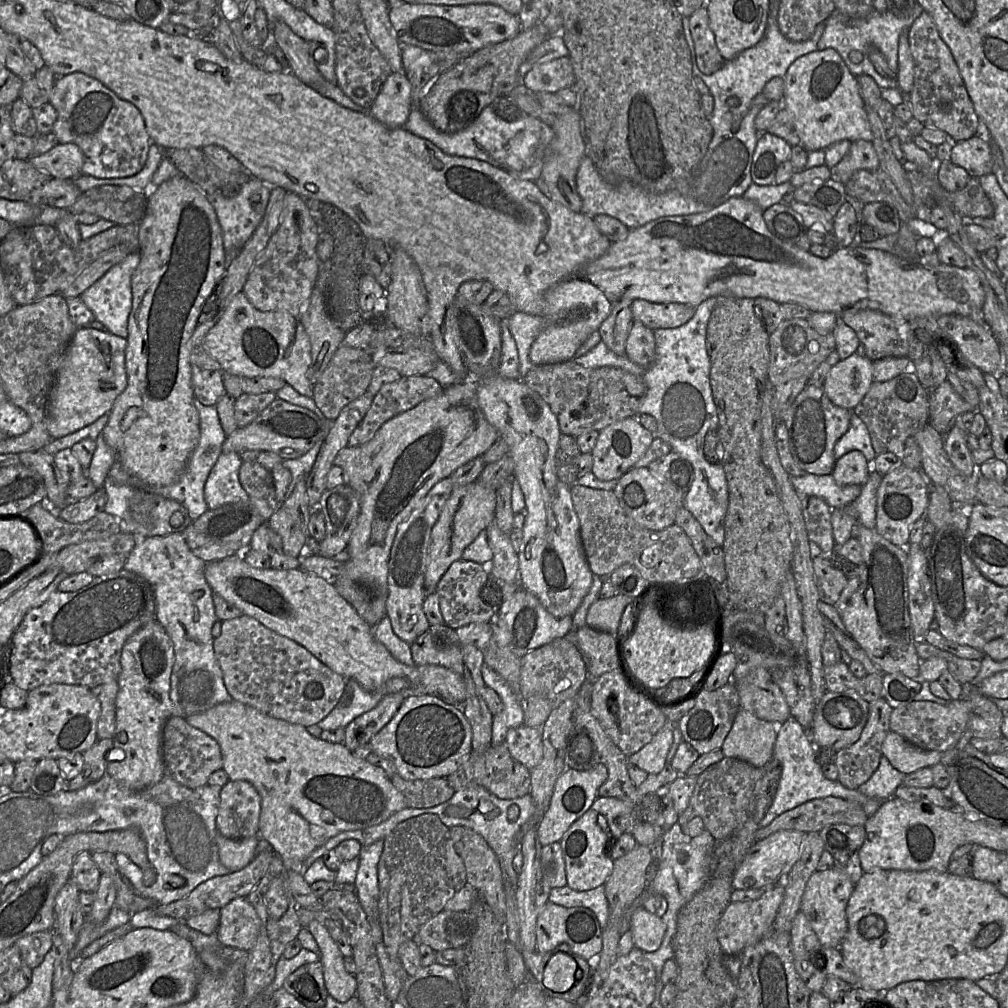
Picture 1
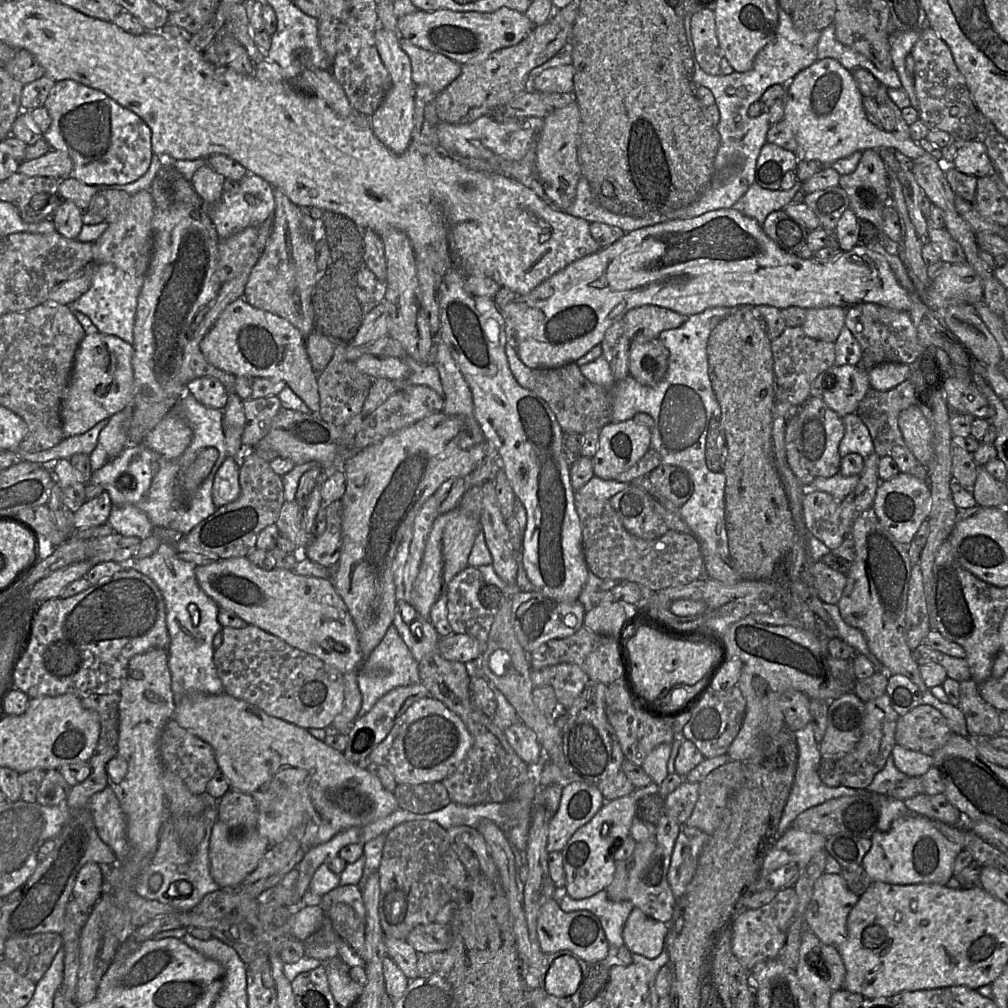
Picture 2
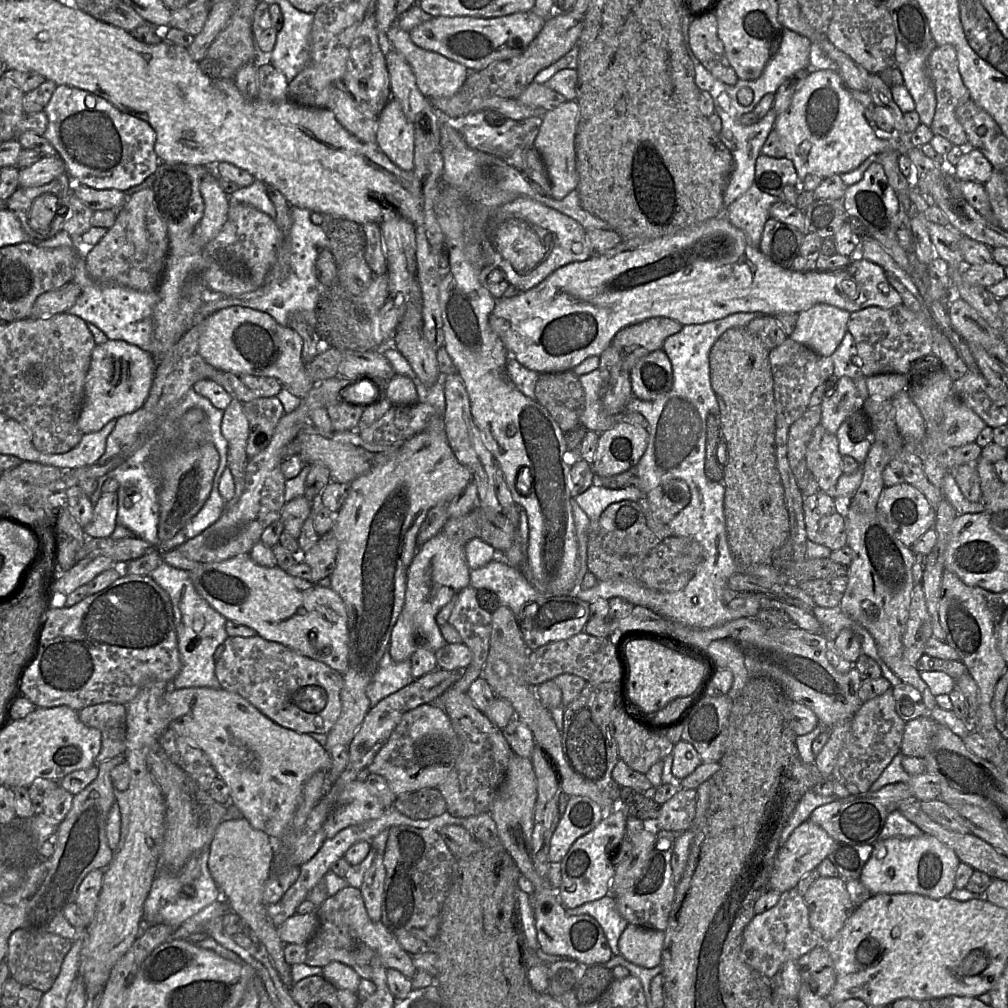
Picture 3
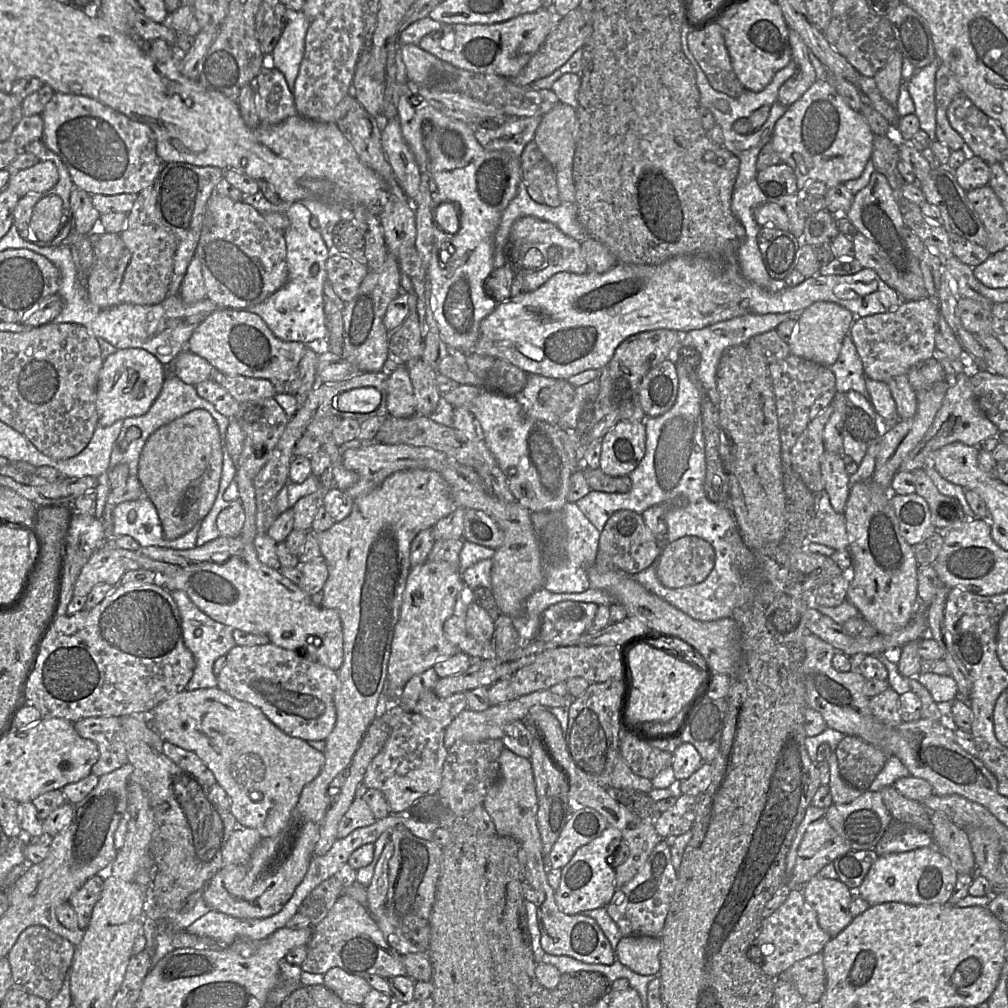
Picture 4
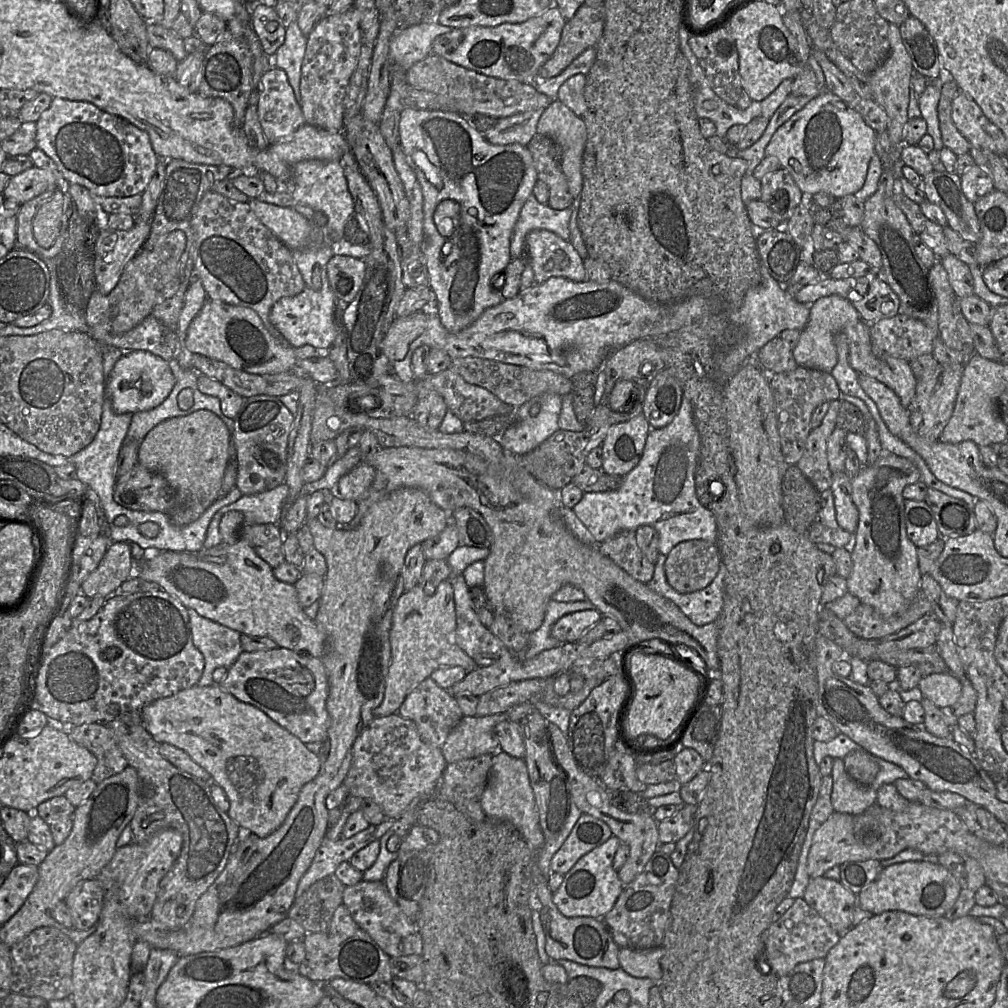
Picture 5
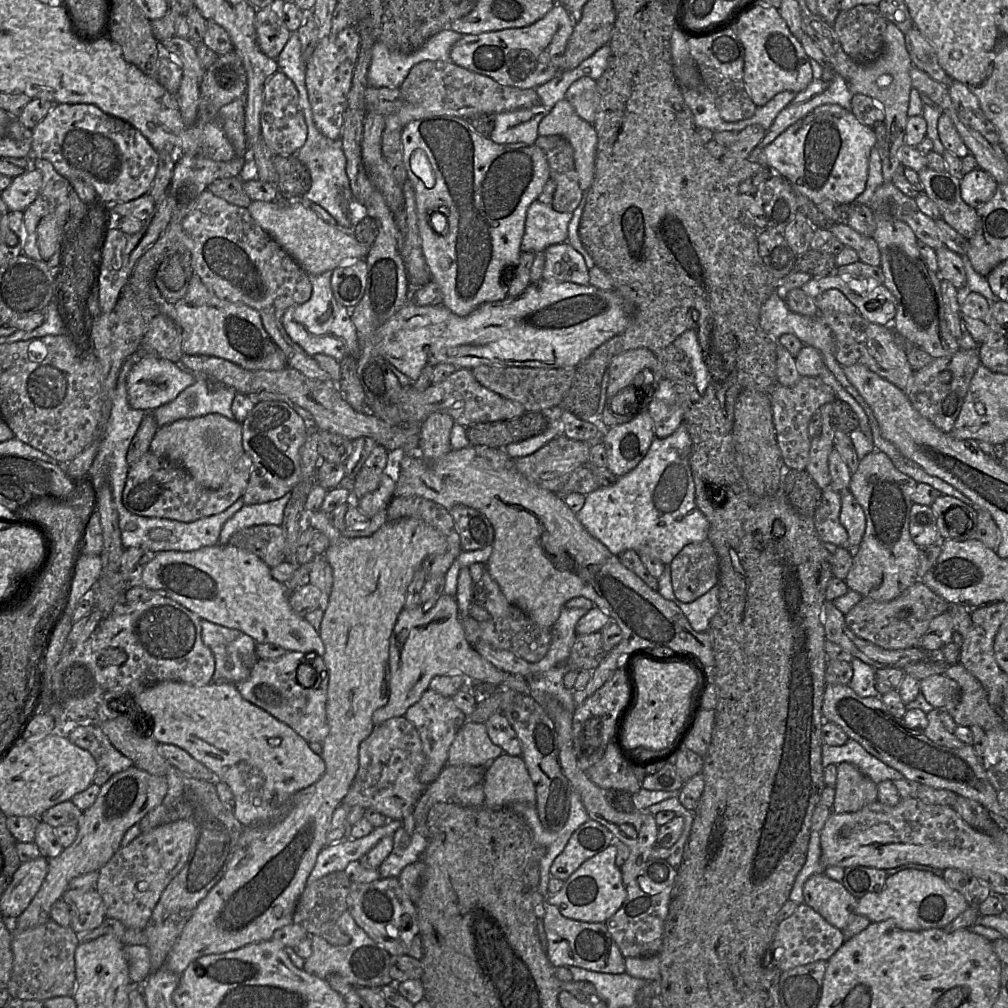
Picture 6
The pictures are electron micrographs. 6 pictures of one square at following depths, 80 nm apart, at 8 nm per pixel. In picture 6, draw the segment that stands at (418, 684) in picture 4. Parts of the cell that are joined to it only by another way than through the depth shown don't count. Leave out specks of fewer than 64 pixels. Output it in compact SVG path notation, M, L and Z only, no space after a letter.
M428 688L418 702L410 706L403 715L416 728L422 744L424 763L419 780L424 786L436 780L447 764L449 748L460 727L467 721L464 713L456 707L451 697L445 697Z

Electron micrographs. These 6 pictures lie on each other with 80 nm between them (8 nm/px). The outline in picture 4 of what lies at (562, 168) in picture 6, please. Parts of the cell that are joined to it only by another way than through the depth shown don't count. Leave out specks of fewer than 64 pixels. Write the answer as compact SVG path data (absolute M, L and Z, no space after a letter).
M535 140L530 141L520 156L522 180L526 184L537 186L544 197L544 204L550 207L560 206L556 173L554 168L539 150Z

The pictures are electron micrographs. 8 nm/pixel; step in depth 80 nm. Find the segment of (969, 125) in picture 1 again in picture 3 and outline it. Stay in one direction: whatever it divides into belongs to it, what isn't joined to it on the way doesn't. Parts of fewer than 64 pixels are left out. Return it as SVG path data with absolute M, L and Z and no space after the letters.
M936 46L927 59L927 74L931 79L936 95L936 111L930 129L949 140L955 146L968 142L967 134L956 118L956 108L970 99L970 94L959 72L957 54L953 46Z

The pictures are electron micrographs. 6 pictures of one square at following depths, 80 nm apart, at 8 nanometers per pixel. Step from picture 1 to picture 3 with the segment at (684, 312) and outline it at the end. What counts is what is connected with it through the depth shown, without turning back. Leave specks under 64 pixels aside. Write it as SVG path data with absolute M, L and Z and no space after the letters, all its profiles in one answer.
M650 318L620 330L611 344L619 352L624 370L630 373L641 358L662 349L665 340L682 327L669 318Z

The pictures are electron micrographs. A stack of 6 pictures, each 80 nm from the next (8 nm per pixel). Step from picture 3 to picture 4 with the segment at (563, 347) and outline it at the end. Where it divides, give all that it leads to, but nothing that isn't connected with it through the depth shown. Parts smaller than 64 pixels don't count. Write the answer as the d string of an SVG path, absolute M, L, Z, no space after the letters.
M680 255L658 265L616 263L602 274L589 271L581 275L559 272L538 289L498 303L481 321L473 352L506 360L528 374L567 380L583 371L606 367L616 348L627 338L639 333L660 329L686 333L747 313L799 312L817 301L837 303L855 317L892 312L903 302L901 296L870 268L850 275L819 273L796 286L769 291L747 280L735 257Z

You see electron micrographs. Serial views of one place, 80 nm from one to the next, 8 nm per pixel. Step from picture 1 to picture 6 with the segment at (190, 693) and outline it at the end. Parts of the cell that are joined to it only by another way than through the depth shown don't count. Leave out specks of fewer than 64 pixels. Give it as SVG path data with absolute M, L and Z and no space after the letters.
M208 620L201 621L201 636L215 659L212 683L228 682L235 685L249 677L250 670L243 665L238 655L255 651L257 643L253 638L241 630Z

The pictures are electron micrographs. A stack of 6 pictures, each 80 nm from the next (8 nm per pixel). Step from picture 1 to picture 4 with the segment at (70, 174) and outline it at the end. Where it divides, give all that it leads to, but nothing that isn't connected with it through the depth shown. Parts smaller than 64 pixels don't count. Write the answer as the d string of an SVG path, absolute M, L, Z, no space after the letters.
M38 161L34 166L14 171L7 187L22 197L28 193L42 193L53 188L58 181L58 172L50 161Z

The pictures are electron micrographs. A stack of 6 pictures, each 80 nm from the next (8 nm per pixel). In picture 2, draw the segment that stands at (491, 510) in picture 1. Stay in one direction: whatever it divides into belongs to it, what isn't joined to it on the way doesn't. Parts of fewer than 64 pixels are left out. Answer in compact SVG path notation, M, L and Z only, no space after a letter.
M458 507L435 519L412 590L414 608L425 620L429 621L432 605L445 594L449 582L469 565L468 556L480 530L480 519L467 515Z

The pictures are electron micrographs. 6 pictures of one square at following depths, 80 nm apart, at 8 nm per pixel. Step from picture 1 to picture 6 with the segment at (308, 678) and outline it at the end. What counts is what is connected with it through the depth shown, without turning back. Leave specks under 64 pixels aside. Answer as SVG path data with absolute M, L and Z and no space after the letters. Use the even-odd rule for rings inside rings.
M286 651L277 659L258 659L249 677L235 686L246 701L289 726L307 743L321 743L328 734L326 718L328 672L323 658L316 653ZM300 664L310 665L315 670L314 686L305 688L297 682L296 669Z

